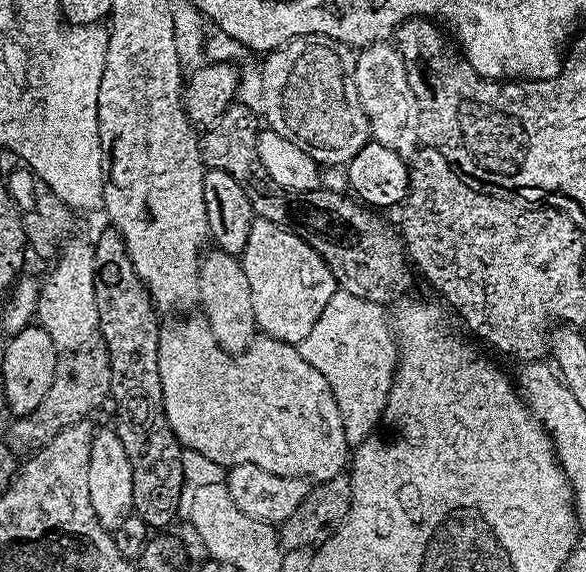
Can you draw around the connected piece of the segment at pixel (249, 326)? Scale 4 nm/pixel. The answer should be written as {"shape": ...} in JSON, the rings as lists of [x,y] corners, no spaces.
{"shape":[[[218,247],[212,250],[212,253],[204,252],[199,263],[198,304],[201,306],[202,316],[207,318],[213,339],[217,339],[226,353],[234,355],[244,352],[257,333],[249,279],[245,279],[242,264],[232,254],[224,253]]]}

